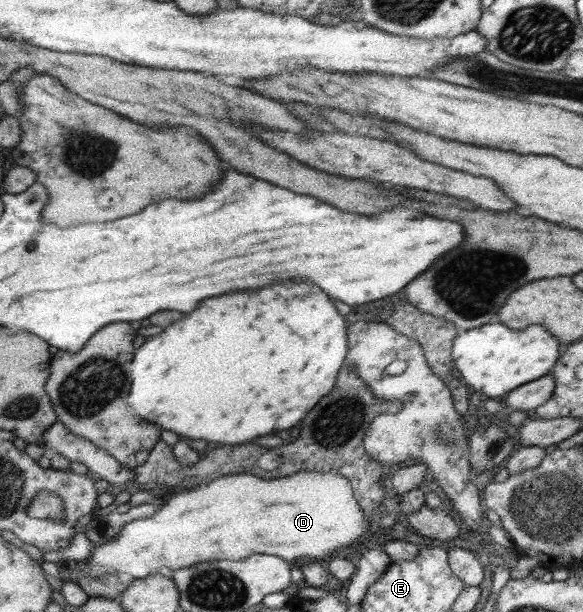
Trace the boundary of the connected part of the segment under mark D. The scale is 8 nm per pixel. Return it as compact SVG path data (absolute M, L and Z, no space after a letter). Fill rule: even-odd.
M300 472L298 474L270 480L261 479L260 477L249 474L230 475L216 479L198 488L194 488L192 491L184 491L184 493L180 493L180 495L174 495L172 499L168 499L168 503L163 504L154 514L125 523L123 528L118 532L118 535L110 540L110 543L94 546L92 553L90 553L90 559L88 559L85 565L87 565L87 571L89 571L93 577L101 577L101 575L105 573L107 573L107 575L129 573L136 579L144 579L150 574L156 574L161 567L168 567L168 569L176 571L177 569L190 567L194 564L214 562L222 559L238 562L239 560L247 559L251 554L274 555L284 559L286 562L292 562L301 557L315 558L318 561L327 561L332 557L332 553L334 553L340 545L352 543L358 536L367 531L368 526L369 518L365 517L365 513L357 504L350 481L346 479L346 477L336 474L335 472Z

